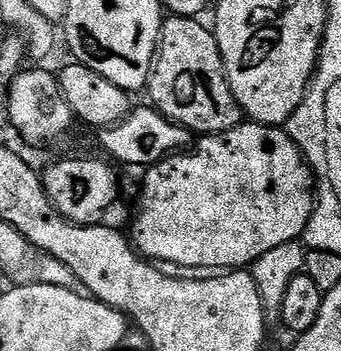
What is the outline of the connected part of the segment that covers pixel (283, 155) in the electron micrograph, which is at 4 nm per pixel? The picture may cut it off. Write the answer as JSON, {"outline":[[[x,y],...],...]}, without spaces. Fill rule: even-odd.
{"outline":[[[244,121],[238,127],[229,129],[225,133],[204,135],[190,149],[184,150],[182,153],[168,155],[160,163],[154,163],[151,167],[146,168],[144,175],[147,176],[143,179],[143,192],[139,195],[139,212],[136,213],[135,220],[131,223],[129,238],[134,243],[136,251],[144,259],[154,261],[159,265],[172,263],[175,267],[250,268],[258,259],[265,257],[265,253],[269,253],[269,249],[277,249],[277,245],[296,242],[309,225],[317,202],[315,177],[311,166],[307,163],[307,158],[301,153],[301,149],[287,136],[286,130],[282,126],[267,127],[263,123]]]}

